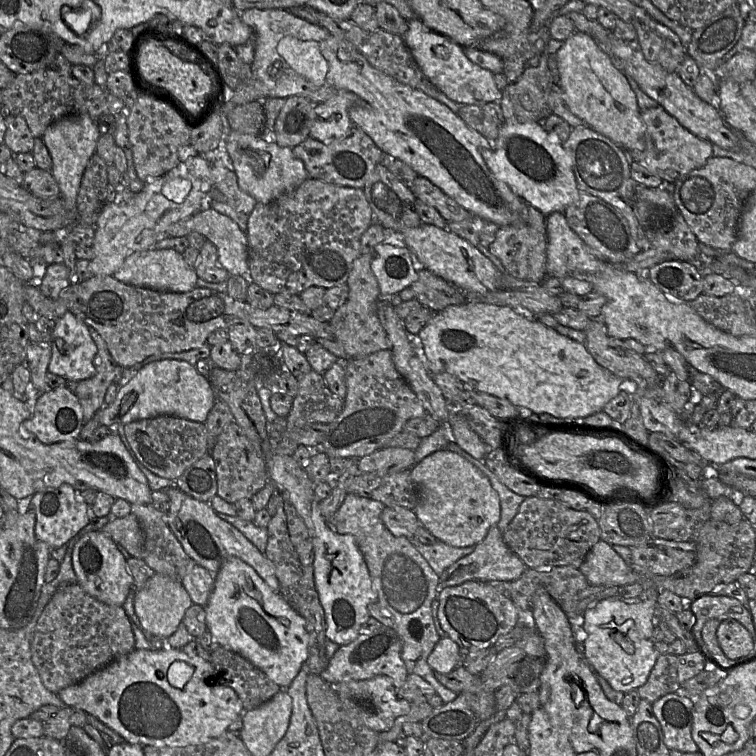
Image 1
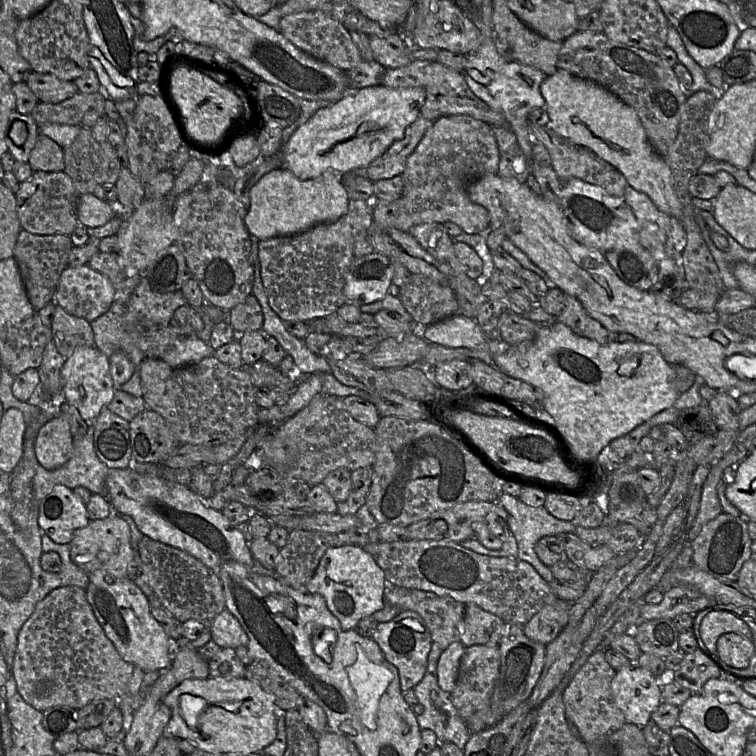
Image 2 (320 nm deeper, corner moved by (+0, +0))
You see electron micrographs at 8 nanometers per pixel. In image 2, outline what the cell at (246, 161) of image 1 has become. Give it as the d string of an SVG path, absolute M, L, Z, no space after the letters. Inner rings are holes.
M281 167L274 169L267 174L265 174L251 189L250 189L250 207L247 210L247 214L245 216L244 222L245 226L249 232L250 235L255 235L259 240L266 240L269 238L277 237L277 236L291 236L291 235L296 235L303 233L314 226L318 224L323 224L323 223L331 223L339 218L341 218L343 215L346 214L348 210L348 205L349 205L349 198L347 195L347 191L342 184L341 181L341 176L337 174L336 172L333 171L325 171L322 174L320 174L318 177L313 178L313 179L308 179L308 180L302 180L299 179L297 176L295 176L291 171L288 169Z

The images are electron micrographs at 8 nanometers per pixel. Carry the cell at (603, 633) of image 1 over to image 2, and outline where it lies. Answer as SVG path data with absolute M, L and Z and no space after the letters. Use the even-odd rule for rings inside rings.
M637 664L615 672L611 682L611 690L615 704L624 714L626 723L634 724L641 728L651 720L651 714L663 702L661 686L656 677Z

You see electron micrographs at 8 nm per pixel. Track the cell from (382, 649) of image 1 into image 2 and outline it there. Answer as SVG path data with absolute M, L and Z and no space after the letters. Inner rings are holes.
M413 611L400 612L391 621L378 623L371 638L379 645L386 660L398 669L402 691L413 689L423 679L433 642L419 614Z

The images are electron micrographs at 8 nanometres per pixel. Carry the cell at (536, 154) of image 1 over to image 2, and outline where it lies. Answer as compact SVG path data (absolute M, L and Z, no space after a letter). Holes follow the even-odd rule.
M570 178L563 181L560 205L567 217L572 237L590 248L602 253L611 250L638 251L649 250L659 262L667 257L665 254L666 233L650 222L639 222L623 197L609 195L603 188L580 180Z

